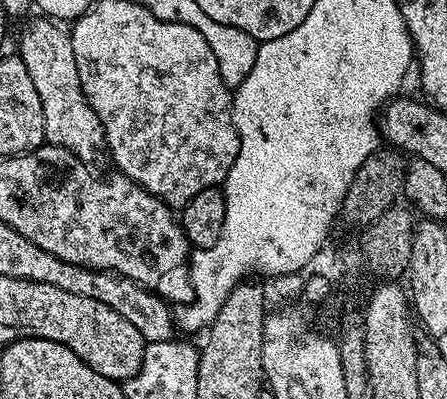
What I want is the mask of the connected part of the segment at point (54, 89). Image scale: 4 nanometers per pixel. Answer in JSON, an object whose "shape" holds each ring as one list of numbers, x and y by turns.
{"shape":[[47,17,38,18,24,29,17,54,21,61,25,61,25,69,29,69,37,97,41,97,41,113,45,117,44,140,52,147,69,149,69,153,73,153,82,163,95,165,99,154,105,151,103,126,81,89,70,34,64,28,62,31,58,22]]}

